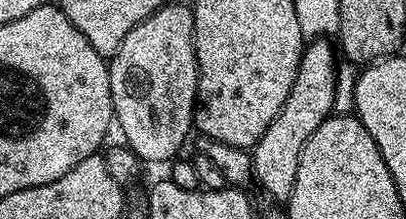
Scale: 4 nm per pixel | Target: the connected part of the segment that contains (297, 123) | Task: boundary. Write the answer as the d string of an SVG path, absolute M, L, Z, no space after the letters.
M313 38L304 45L299 70L295 74L291 94L287 94L287 102L283 102L283 110L279 110L279 114L271 122L271 126L267 126L263 138L259 138L259 142L251 149L253 175L258 181L261 179L261 184L267 191L273 192L274 198L277 199L274 201L288 201L295 186L295 174L299 174L299 158L303 154L303 146L307 146L307 138L311 138L311 134L315 134L315 130L319 130L321 123L334 111L333 103L335 102L335 94L338 92L337 56L339 60L339 52L334 45L333 49L329 43L330 41L325 38Z

